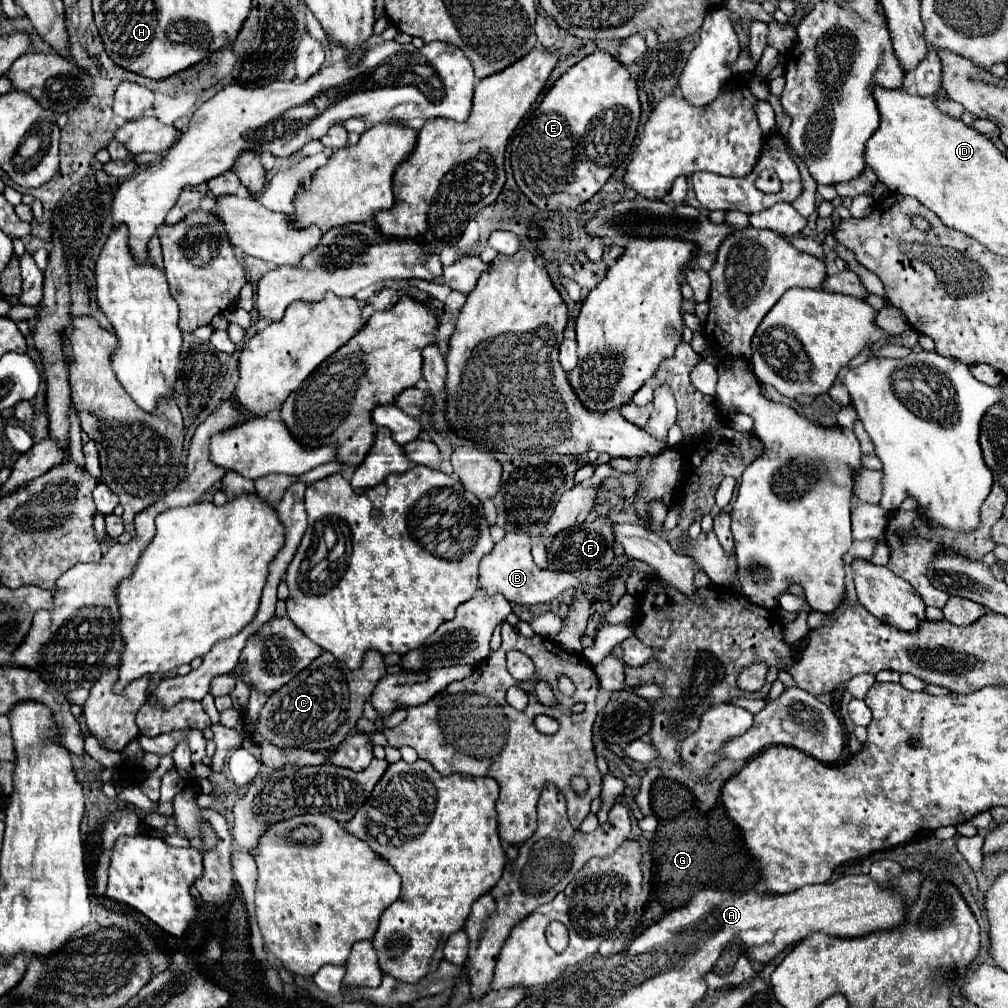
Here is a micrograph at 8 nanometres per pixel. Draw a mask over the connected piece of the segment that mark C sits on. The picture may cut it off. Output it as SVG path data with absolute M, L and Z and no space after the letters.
M324 651L290 683L276 689L268 697L256 721L242 719L236 731L240 733L240 737L246 737L248 733L258 733L268 743L280 749L304 747L308 751L318 753L328 751L332 747L338 747L348 737L348 733L356 729L356 721L362 717L364 703L370 699L382 675L386 675L386 665L378 651L366 651L362 667L356 671L350 671L348 667L340 665L334 655Z

